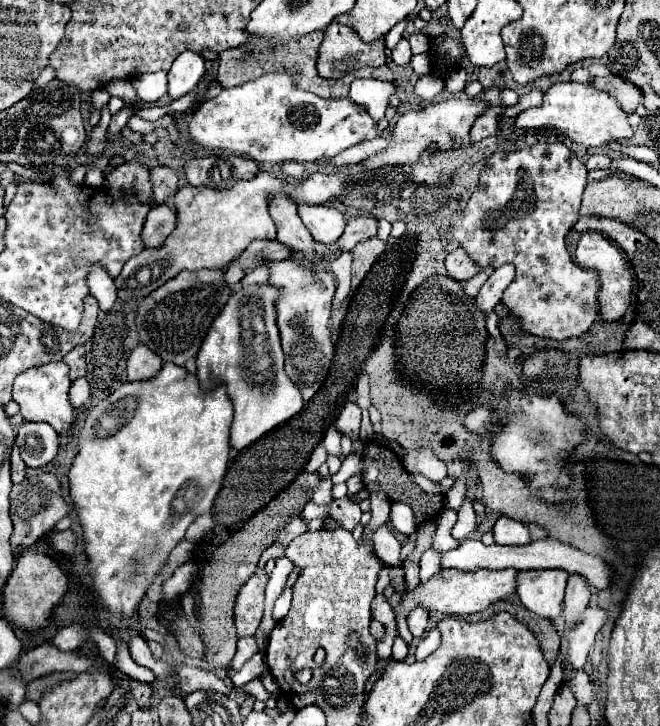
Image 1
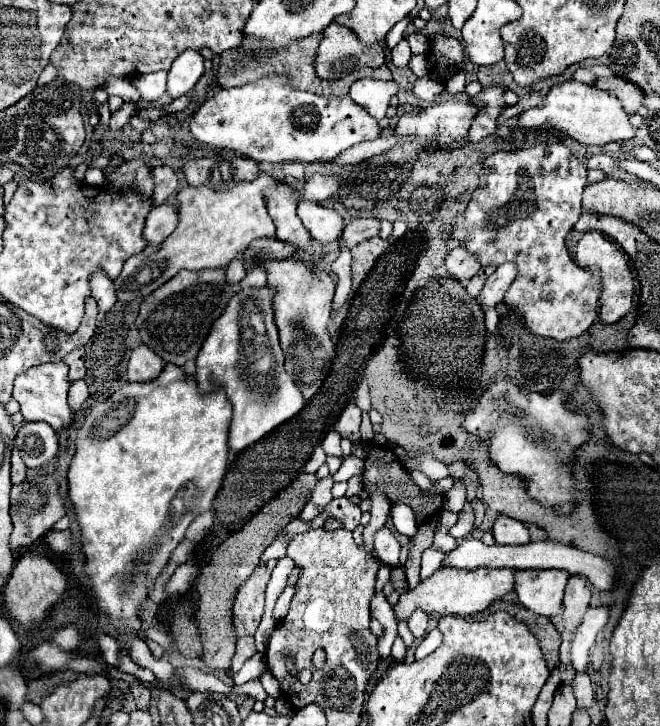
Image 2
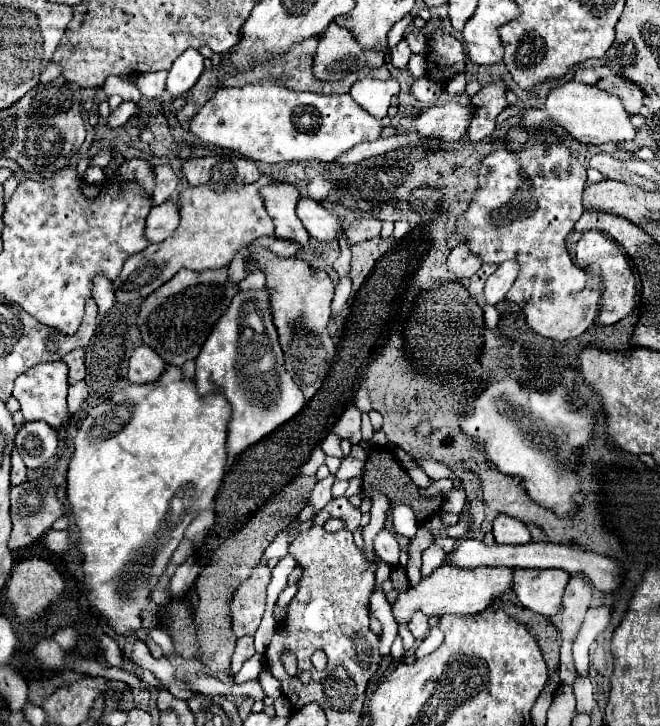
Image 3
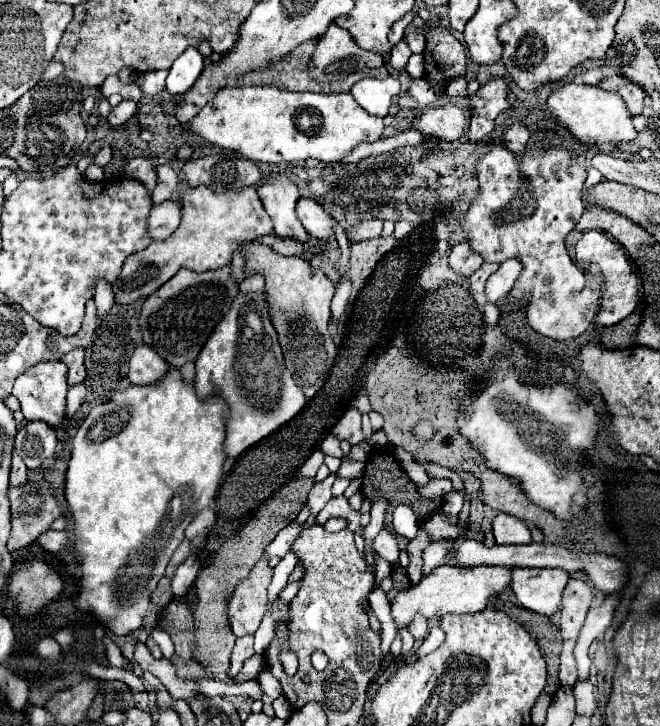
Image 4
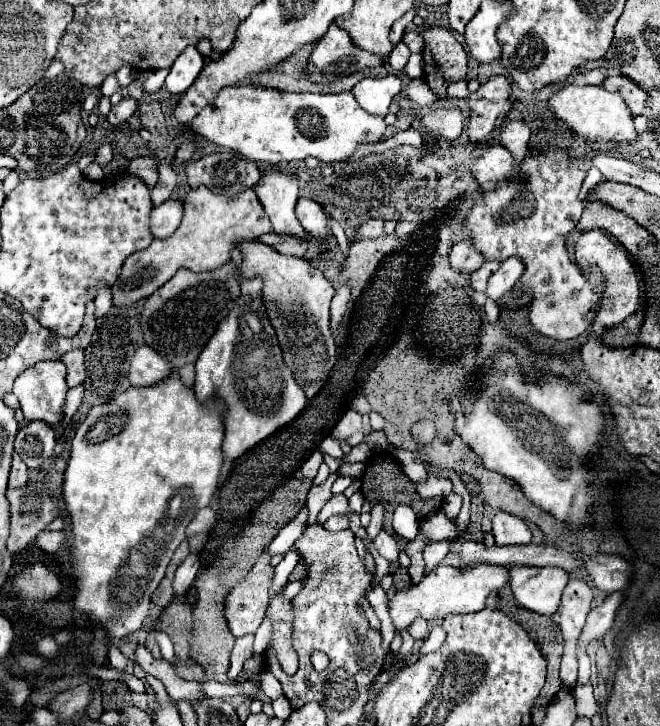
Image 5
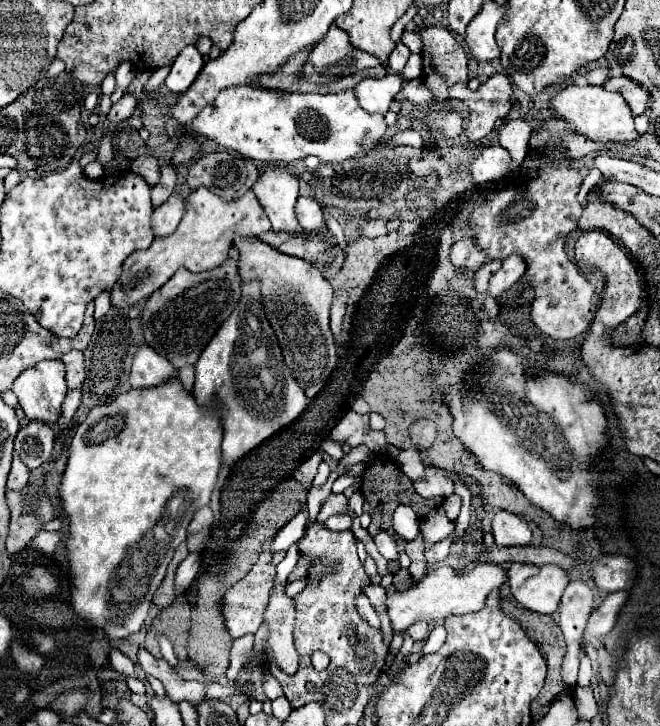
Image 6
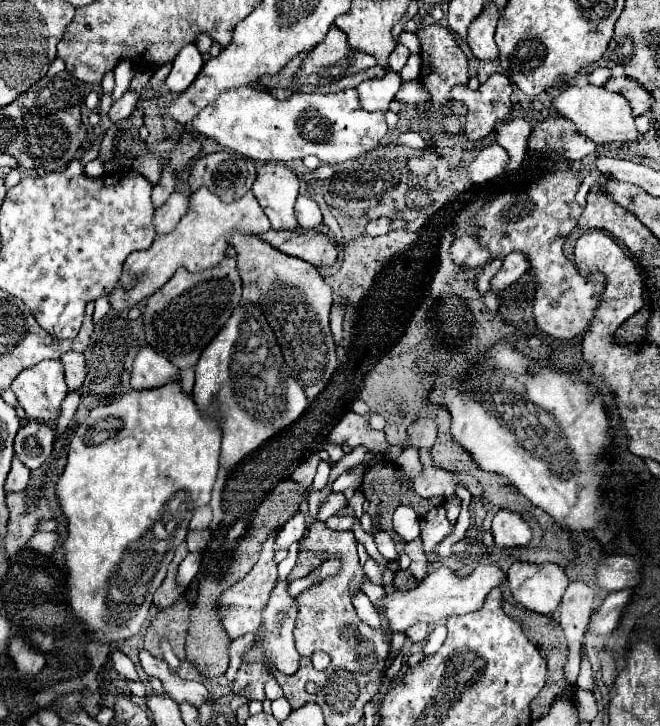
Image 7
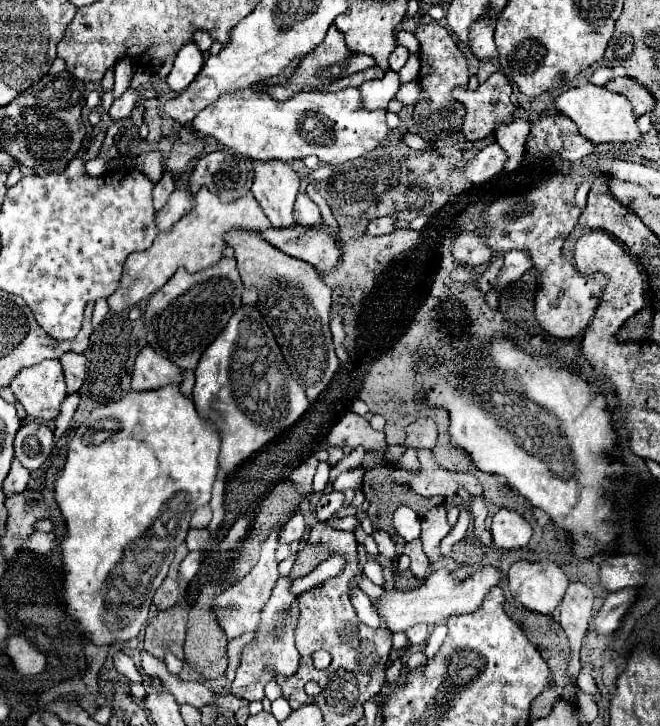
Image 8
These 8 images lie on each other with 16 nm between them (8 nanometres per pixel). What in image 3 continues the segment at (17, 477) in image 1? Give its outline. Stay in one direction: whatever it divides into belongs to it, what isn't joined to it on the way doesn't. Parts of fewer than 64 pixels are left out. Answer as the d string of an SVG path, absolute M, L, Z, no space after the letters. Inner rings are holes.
M14 448L14 452L12 452L12 474L10 474L10 482L12 482L12 486L16 486L16 484L22 484L24 480L26 480L26 466L24 466L18 450Z

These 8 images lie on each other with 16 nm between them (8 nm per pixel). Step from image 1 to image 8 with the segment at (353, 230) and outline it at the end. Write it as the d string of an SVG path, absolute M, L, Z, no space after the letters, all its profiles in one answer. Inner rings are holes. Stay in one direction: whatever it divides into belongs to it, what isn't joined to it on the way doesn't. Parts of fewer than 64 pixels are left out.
M376 218L376 220L370 220L368 226L366 226L366 234L370 236L380 236L380 234L390 234L394 228L394 218Z

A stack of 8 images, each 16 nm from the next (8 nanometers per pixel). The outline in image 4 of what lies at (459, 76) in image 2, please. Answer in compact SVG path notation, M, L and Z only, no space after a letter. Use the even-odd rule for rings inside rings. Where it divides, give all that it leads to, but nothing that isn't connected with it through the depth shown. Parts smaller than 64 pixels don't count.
M460 76L460 80L452 80L452 82L448 82L448 88L446 88L446 92L448 92L450 96L468 96L468 92L466 92L466 80L464 80L464 76Z

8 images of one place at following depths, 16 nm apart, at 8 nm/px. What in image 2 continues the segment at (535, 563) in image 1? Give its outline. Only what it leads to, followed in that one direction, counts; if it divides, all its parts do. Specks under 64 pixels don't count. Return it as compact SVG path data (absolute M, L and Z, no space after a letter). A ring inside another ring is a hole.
M466 538L460 542L456 550L450 550L444 554L442 566L450 568L460 568L460 570L474 570L474 568L512 568L512 570L532 570L532 568L560 568L570 574L580 574L584 576L596 590L610 590L614 586L614 576L616 576L616 566L600 556L582 552L574 546L556 542L556 540L538 540L530 542L524 546L500 546L492 544L486 546L480 540Z

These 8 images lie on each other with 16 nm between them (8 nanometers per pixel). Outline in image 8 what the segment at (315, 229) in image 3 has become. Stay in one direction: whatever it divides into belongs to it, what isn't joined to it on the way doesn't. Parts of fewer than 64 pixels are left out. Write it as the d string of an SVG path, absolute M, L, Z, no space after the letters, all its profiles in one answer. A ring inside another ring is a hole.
M298 194L296 204L294 204L294 218L296 218L296 222L300 222L300 226L322 228L320 210L306 194Z

